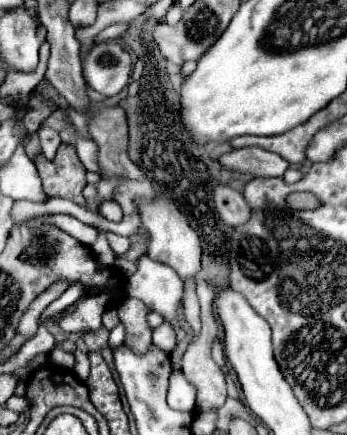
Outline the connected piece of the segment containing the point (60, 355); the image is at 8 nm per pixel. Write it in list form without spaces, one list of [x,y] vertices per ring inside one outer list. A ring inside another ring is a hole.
[[[52,349],[50,351],[50,359],[56,363],[56,365],[62,365],[62,367],[74,367],[76,365],[76,357],[74,357],[74,353],[70,353],[70,351],[64,351],[64,349]]]

